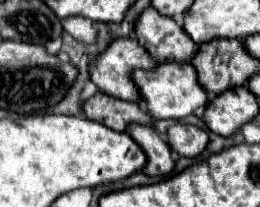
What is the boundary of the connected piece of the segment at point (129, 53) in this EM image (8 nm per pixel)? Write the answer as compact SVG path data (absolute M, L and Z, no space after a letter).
M134 37L112 39L104 53L90 63L90 79L94 85L118 99L140 103L136 87L130 79L132 69L152 69L156 63Z

